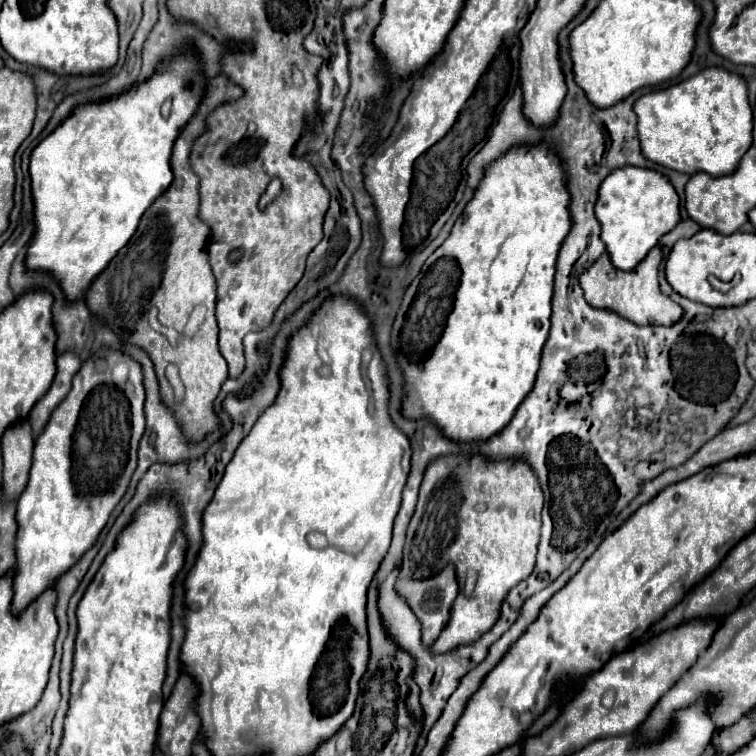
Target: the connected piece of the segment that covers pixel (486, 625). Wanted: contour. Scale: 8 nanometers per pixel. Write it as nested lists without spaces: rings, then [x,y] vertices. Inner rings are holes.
[[[448,454],[428,462],[420,484],[418,504],[408,526],[408,538],[404,546],[404,566],[400,570],[400,578],[420,580],[432,576],[432,562],[454,562],[458,578],[464,578],[466,570],[470,568],[478,572],[478,582],[472,596],[462,596],[460,590],[460,596],[452,606],[452,618],[432,646],[436,648],[436,652],[450,652],[452,648],[456,648],[456,644],[478,640],[484,632],[488,632],[494,626],[494,622],[500,616],[500,606],[510,588],[514,588],[520,580],[524,580],[536,564],[542,504],[544,494],[538,476],[520,458],[488,462],[482,456],[464,458],[458,454]]]

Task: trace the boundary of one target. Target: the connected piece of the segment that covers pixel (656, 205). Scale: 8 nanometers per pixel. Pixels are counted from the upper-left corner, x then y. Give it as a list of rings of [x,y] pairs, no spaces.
[[[624,166],[606,176],[600,184],[596,218],[602,224],[602,240],[616,268],[634,268],[658,244],[660,236],[680,222],[680,198],[670,180],[648,168]]]

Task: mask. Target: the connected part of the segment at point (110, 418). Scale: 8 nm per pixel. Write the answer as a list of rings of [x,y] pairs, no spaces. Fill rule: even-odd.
[[[98,348],[72,380],[72,390],[52,412],[42,434],[34,440],[30,478],[20,494],[16,520],[20,524],[16,538],[16,576],[14,576],[14,612],[22,612],[40,592],[58,582],[58,578],[92,548],[106,526],[114,506],[124,496],[136,468],[138,442],[144,434],[144,386],[140,364],[114,348]]]

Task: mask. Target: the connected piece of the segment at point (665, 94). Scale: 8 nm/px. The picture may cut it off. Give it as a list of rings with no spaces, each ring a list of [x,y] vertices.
[[[718,66],[706,68],[706,70],[698,72],[696,76],[682,80],[674,86],[642,94],[634,104],[634,112],[638,116],[638,136],[640,136],[642,154],[648,160],[652,160],[660,166],[672,168],[676,172],[684,172],[684,174],[706,172],[712,176],[732,174],[736,170],[740,158],[752,146],[754,114],[752,114],[752,108],[748,102],[746,80],[734,72],[728,72]]]

